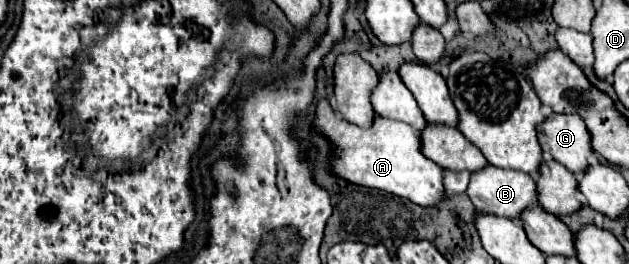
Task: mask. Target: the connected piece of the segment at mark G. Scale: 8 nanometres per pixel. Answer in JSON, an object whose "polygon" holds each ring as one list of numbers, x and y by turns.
{"polygon":[[554,113,538,125,538,141,544,153,562,163,574,175,582,175,594,155,590,133,584,121,576,115]]}

